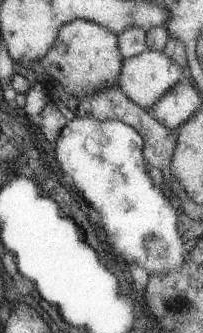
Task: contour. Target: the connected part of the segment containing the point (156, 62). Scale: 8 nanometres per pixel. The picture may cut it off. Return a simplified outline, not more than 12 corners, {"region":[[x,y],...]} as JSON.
{"region":[[163,51],[121,58],[116,84],[146,111],[181,82]]}

